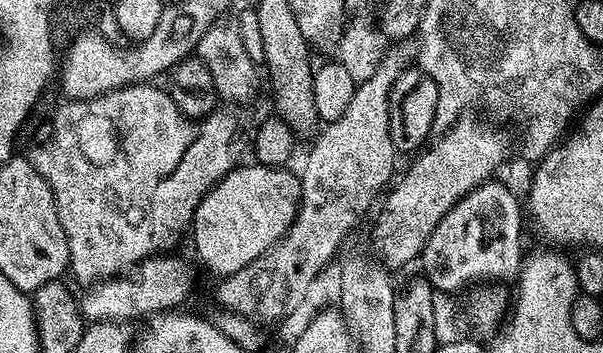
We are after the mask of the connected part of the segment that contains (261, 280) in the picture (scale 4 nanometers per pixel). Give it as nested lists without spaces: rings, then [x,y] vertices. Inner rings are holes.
[[[392,42],[386,48],[386,54],[373,77],[356,86],[345,113],[341,113],[337,121],[326,124],[322,128],[324,131],[320,130],[314,136],[315,144],[305,151],[306,159],[299,181],[299,208],[294,223],[281,236],[278,243],[273,244],[265,253],[261,253],[261,257],[249,261],[249,265],[237,269],[237,273],[222,276],[218,280],[219,288],[216,289],[215,295],[219,298],[218,306],[222,310],[244,315],[260,325],[268,325],[267,323],[275,323],[278,319],[289,318],[306,301],[315,278],[330,265],[331,258],[338,253],[339,246],[346,241],[347,234],[362,221],[363,214],[380,202],[385,188],[396,174],[397,152],[389,129],[389,97],[399,76],[408,70],[410,63],[407,62],[410,59],[412,62],[413,47],[410,42]]]

